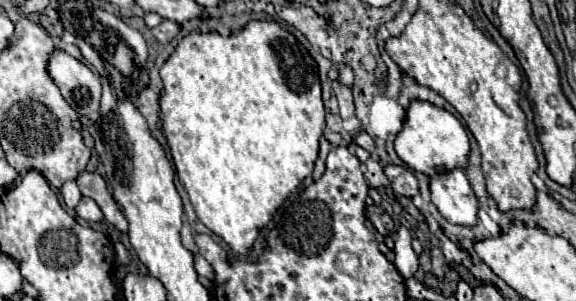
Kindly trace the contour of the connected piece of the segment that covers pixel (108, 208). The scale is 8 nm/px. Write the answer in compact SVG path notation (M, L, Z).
M83 171L79 177L77 177L77 187L81 189L81 195L85 197L91 197L99 209L103 211L103 215L107 217L107 221L111 225L115 225L119 231L127 233L127 221L125 217L119 213L119 205L115 205L111 193L107 191L107 185L103 181L103 177L99 173L89 173L89 171Z

